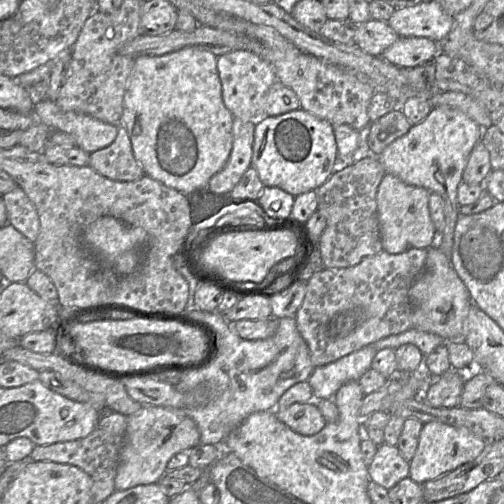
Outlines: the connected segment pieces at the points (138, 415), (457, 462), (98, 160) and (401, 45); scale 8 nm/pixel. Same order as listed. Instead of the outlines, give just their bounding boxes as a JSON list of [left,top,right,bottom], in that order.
[[115,406,200,490],[409,422,486,483],[88,126,145,181],[381,37,439,67]]

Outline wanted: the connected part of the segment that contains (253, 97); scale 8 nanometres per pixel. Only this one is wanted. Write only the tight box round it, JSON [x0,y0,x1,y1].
[217,50,277,121]

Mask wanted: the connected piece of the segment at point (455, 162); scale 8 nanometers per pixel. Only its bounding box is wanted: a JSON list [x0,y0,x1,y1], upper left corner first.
[377,106,483,258]

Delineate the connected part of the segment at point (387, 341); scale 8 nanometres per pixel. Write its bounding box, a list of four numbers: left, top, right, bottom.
[367,328,447,356]

